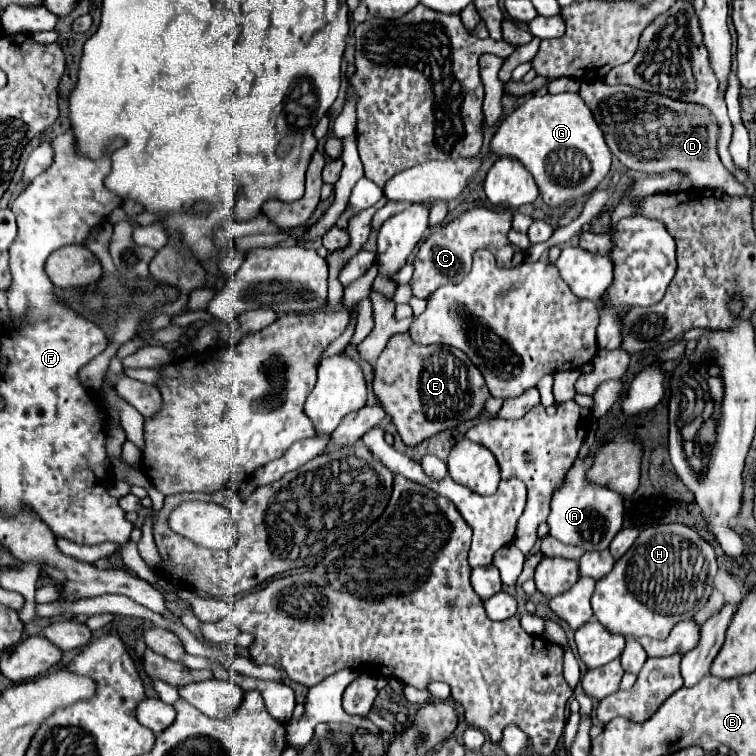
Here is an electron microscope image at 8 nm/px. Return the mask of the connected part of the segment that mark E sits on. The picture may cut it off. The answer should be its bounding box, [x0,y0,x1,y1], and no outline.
[372,332,490,446]

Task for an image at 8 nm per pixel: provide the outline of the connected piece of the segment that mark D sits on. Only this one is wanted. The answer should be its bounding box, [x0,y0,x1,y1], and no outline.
[580,80,746,196]

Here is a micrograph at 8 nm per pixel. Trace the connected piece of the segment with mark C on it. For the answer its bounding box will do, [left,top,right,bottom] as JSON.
[410,208,514,298]

